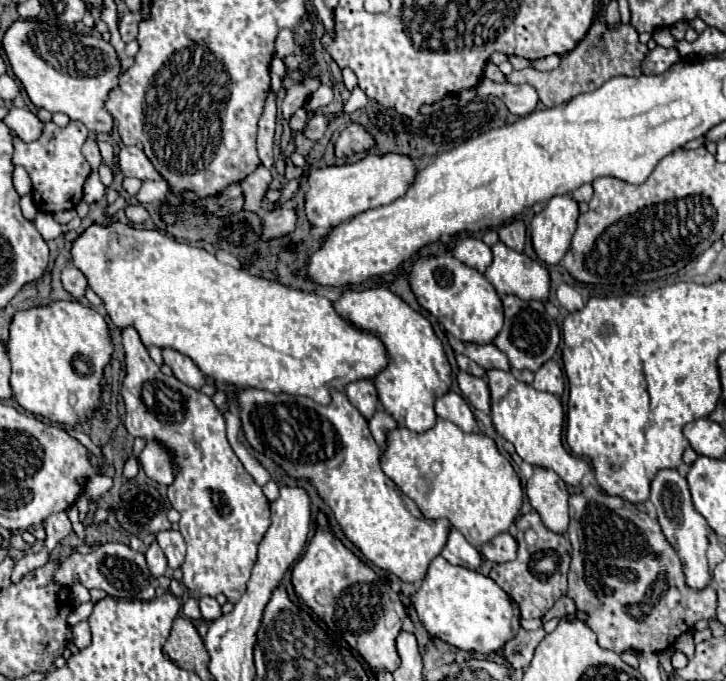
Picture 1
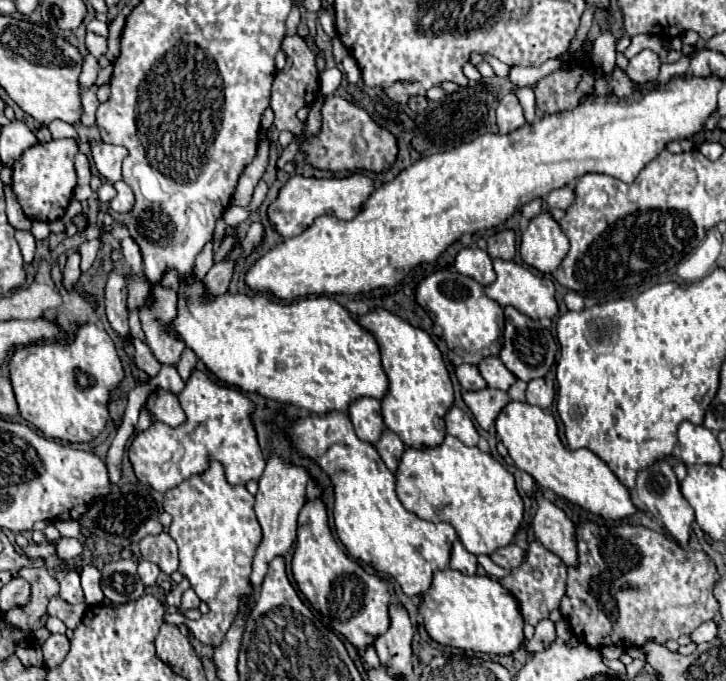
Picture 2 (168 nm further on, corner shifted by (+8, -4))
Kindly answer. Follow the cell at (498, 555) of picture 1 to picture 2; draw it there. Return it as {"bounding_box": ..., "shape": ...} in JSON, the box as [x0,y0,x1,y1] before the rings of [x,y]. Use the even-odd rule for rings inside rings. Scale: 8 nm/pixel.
{"bounding_box":[490,543,526,569],"shape":[[[510,543],[510,545],[502,547],[502,549],[498,549],[496,553],[492,553],[490,557],[492,557],[492,561],[494,561],[496,565],[500,565],[500,567],[504,567],[504,569],[516,569],[516,567],[522,565],[524,553],[526,553],[526,551],[524,551],[522,547],[518,547],[516,543]]]}

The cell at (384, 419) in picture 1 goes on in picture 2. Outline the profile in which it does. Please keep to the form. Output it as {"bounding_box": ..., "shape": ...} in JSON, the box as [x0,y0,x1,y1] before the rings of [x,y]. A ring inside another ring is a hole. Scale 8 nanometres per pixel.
{"bounding_box":[376,431,406,473],"shape":[[[384,431],[384,435],[376,443],[376,451],[380,453],[382,461],[386,463],[386,467],[392,473],[396,471],[396,465],[400,461],[400,453],[404,453],[404,449],[406,449],[406,445],[402,447],[402,439],[396,433],[392,433],[392,431]]]}

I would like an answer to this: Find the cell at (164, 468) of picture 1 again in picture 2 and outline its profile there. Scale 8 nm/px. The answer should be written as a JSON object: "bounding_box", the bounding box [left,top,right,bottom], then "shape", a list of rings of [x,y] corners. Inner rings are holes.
{"bounding_box":[128,369,266,493],"shape":[[[196,369],[186,381],[186,387],[178,393],[178,401],[186,413],[184,425],[170,427],[152,421],[146,431],[134,437],[128,449],[128,457],[140,483],[148,483],[158,493],[166,493],[188,477],[204,473],[212,459],[222,463],[230,485],[246,485],[250,479],[258,481],[262,477],[266,461],[252,423],[254,403],[242,395],[240,389],[216,383]]]}

